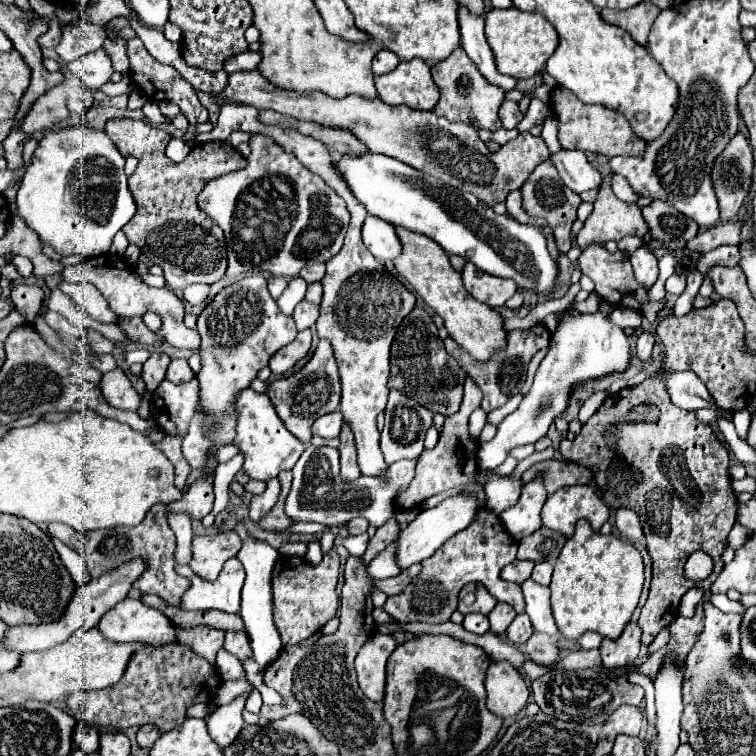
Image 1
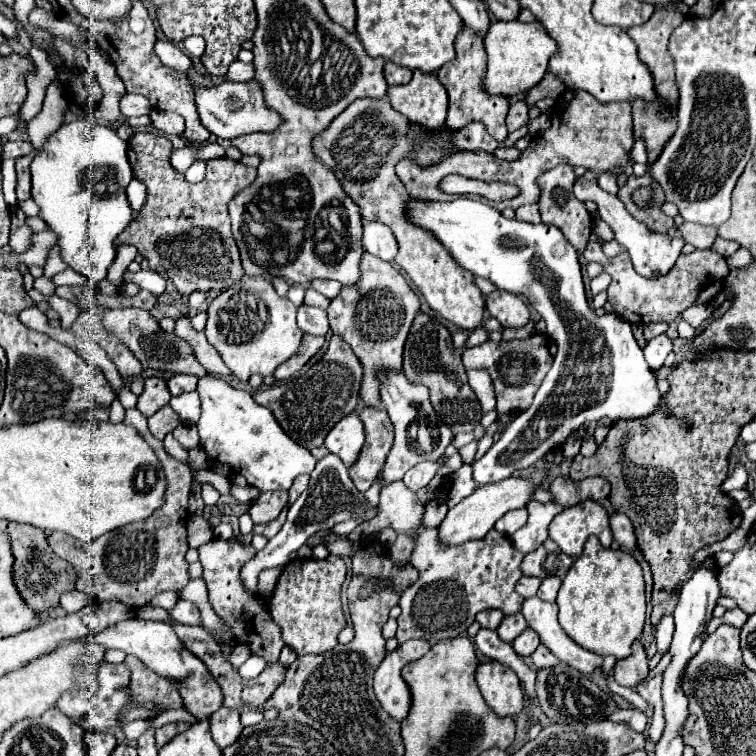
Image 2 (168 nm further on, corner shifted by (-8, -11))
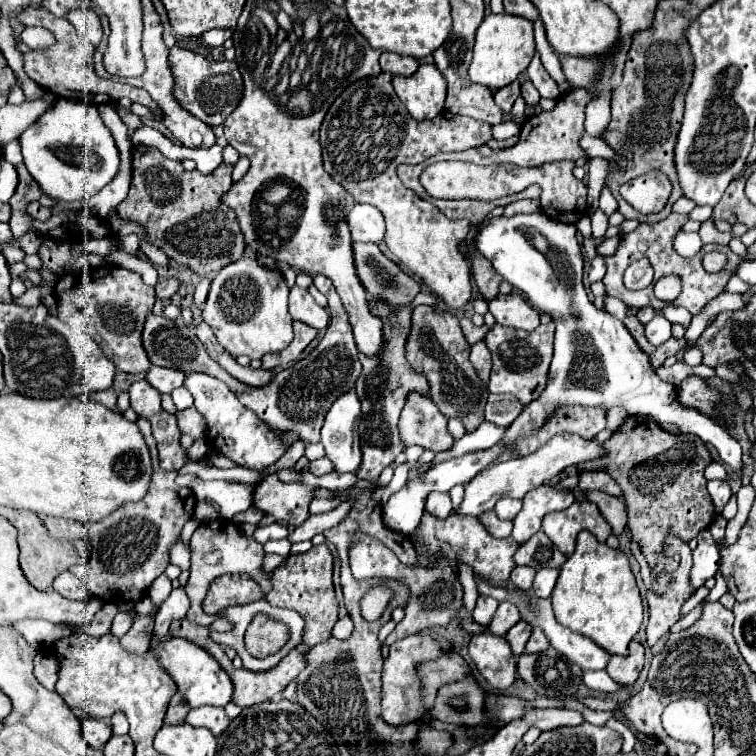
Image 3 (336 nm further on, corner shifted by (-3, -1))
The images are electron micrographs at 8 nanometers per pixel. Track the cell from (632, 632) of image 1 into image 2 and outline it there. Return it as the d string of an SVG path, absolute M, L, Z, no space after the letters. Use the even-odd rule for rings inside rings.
M640 642L632 644L632 654L624 660L618 660L614 666L614 680L620 686L634 688L648 676L648 658L644 652L644 646Z

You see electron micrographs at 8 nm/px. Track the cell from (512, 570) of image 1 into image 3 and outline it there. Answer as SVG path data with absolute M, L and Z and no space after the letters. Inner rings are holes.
M515 566L515 570L511 572L511 582L517 588L521 588L521 590L531 590L533 576L535 576L533 568L529 568L529 566Z

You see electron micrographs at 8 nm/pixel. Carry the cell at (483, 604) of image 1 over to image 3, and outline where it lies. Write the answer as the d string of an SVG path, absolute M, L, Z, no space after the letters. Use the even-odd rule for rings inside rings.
M479 596L477 598L477 606L473 610L473 620L479 622L479 624L483 624L483 626L489 626L489 622L495 616L497 606L499 606L499 602L495 598L491 598L491 596Z

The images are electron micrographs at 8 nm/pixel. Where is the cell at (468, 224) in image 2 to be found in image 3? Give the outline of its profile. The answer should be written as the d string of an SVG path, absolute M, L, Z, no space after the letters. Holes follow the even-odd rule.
M543 212L515 214L511 218L487 216L473 226L475 250L491 262L497 274L521 290L533 308L549 314L555 322L555 352L549 366L547 386L539 398L529 402L517 420L505 428L503 438L495 446L435 464L423 478L411 478L403 490L395 492L383 506L383 522L387 528L399 534L413 532L429 492L449 492L455 484L467 484L475 474L511 452L519 438L537 434L547 424L547 418L563 406L597 406L605 410L621 406L627 414L651 416L659 424L675 424L681 434L697 434L703 442L711 442L719 450L721 460L733 468L733 474L741 476L743 464L739 442L697 408L683 406L677 398L677 388L655 374L649 356L637 346L625 324L589 302L581 282L583 256L575 232L573 224L555 222Z

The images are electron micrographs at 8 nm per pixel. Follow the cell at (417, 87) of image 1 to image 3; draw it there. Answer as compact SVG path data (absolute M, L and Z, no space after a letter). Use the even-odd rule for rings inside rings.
M419 64L413 76L393 76L393 88L415 120L433 118L443 110L447 82L433 64Z

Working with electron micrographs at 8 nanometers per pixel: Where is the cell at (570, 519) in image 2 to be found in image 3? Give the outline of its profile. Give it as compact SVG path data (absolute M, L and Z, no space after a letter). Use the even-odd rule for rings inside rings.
M575 500L567 510L551 512L543 518L543 532L567 556L575 550L575 538L581 530L589 530L599 542L605 542L611 534L611 526L589 500Z

